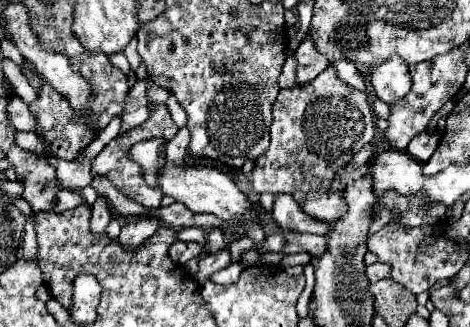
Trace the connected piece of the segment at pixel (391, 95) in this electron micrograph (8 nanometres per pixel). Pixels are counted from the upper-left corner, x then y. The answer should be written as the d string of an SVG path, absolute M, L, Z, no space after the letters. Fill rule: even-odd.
M393 56L373 70L371 84L375 88L377 98L387 104L395 104L399 102L399 98L405 98L409 94L411 74L407 66L397 56Z

